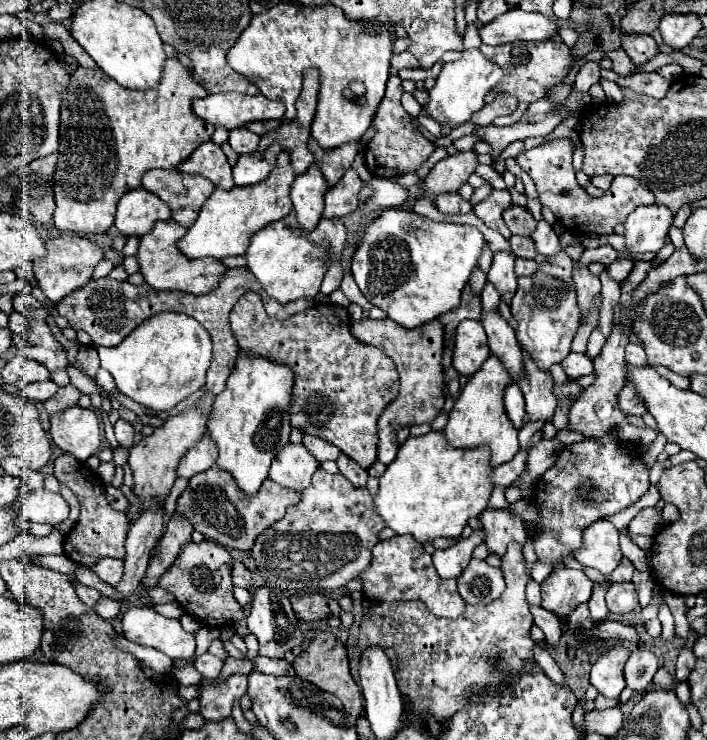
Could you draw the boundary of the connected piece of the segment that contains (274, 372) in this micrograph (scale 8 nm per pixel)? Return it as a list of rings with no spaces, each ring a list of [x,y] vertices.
[[[239,353],[225,391],[215,397],[207,433],[219,451],[217,465],[229,471],[237,487],[247,495],[257,495],[261,483],[267,479],[273,457],[289,443],[291,387],[293,371],[289,367]]]

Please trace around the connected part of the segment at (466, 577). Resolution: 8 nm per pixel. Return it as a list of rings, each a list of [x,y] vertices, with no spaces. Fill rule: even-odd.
[[[471,559],[467,569],[457,579],[457,589],[465,603],[485,605],[497,599],[505,591],[503,573],[499,567],[491,567],[485,561]]]

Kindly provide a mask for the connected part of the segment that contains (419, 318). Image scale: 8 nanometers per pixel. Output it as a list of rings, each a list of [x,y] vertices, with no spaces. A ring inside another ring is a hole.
[[[385,209],[373,223],[367,225],[361,245],[357,247],[351,263],[351,273],[361,293],[379,309],[387,313],[405,329],[419,327],[427,321],[437,319],[445,311],[451,311],[461,301],[461,291],[467,285],[477,261],[487,245],[483,233],[473,225],[459,223],[435,223],[413,211]]]

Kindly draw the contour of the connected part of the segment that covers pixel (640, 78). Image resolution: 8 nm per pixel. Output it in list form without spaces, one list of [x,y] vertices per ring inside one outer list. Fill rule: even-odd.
[[[601,69],[601,77],[611,79],[621,87],[631,87],[633,91],[641,91],[641,93],[645,93],[649,97],[655,97],[655,99],[665,97],[665,93],[671,87],[671,83],[655,71],[651,71],[651,73],[633,73],[631,77],[619,77],[615,71]]]

